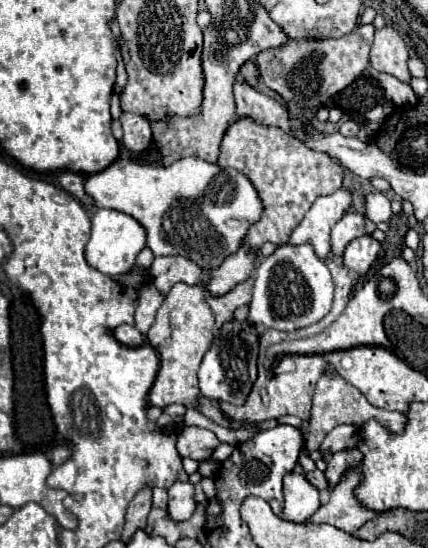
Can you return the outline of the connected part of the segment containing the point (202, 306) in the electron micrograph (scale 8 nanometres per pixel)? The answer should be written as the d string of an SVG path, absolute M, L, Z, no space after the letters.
M187 283L173 285L173 289L165 295L165 299L157 311L155 323L151 325L151 329L147 333L149 345L159 353L159 359L161 359L161 367L159 367L155 385L149 393L149 401L151 401L151 405L161 407L161 409L165 409L171 403L183 403L189 411L189 413L185 413L185 425L211 429L217 435L217 439L223 443L231 443L231 445L245 443L247 439L251 439L253 435L257 435L261 431L257 425L229 429L229 427L217 425L203 413L197 413L197 405L199 405L197 399L201 397L199 387L197 387L197 369L201 365L205 351L209 349L209 343L213 341L213 335L215 335L215 317L213 317L209 303L205 301L203 289L199 285L187 285Z

